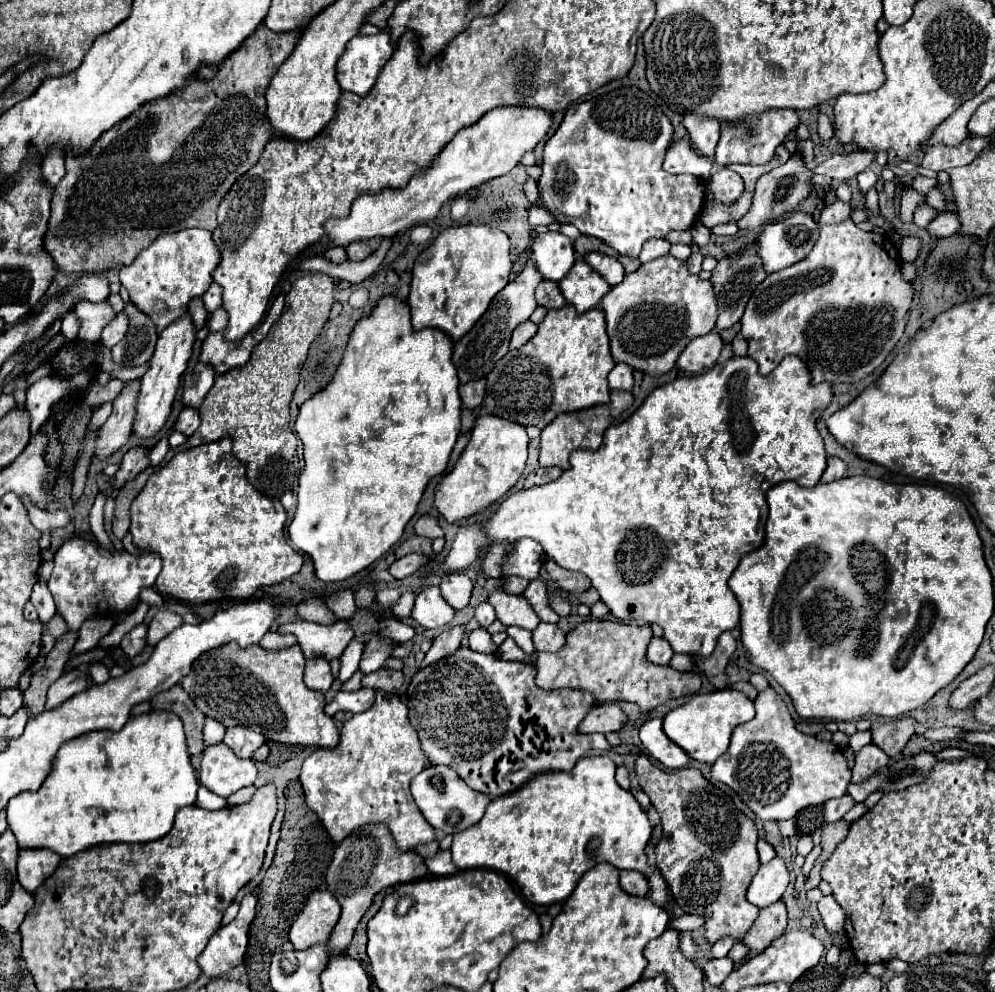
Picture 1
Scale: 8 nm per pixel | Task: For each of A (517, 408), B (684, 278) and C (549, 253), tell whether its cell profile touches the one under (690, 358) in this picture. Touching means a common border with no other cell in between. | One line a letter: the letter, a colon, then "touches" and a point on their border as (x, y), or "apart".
A: apart
B: touches (689, 342)
C: apart

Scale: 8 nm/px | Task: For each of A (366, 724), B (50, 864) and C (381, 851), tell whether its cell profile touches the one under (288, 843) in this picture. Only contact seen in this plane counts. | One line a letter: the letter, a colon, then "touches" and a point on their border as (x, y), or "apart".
A: touches (316, 814)
B: apart
C: touches (329, 863)

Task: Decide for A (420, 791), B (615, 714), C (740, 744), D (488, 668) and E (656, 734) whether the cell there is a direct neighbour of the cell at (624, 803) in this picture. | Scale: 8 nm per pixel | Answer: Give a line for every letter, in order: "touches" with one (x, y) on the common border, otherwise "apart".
A: touches (476, 822)
B: apart
C: apart
D: touches (536, 775)
E: apart

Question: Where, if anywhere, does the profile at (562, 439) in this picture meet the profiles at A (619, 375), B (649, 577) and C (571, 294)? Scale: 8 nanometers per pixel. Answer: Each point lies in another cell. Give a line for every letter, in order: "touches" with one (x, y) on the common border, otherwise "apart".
A: touches (621, 390)
B: touches (587, 449)
C: apart

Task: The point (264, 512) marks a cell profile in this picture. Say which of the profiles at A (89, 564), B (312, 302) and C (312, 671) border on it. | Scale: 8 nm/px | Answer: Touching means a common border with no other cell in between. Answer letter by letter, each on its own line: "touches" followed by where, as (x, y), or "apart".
A: touches (161, 562)
B: touches (237, 460)
C: apart

